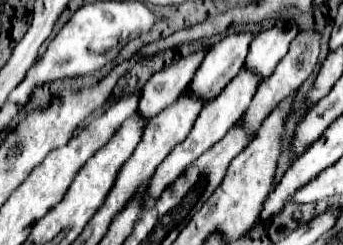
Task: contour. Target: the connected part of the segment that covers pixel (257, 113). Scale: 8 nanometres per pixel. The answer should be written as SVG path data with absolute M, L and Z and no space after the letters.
M300 33L292 43L290 43L290 51L288 55L278 63L274 75L270 79L264 79L260 85L258 85L258 91L250 103L250 107L246 109L246 113L242 115L242 129L248 133L248 135L256 135L258 127L262 125L262 121L278 107L278 103L282 103L282 99L290 97L292 93L296 93L296 89L312 75L314 67L316 67L316 61L318 61L318 53L320 53L320 47L318 47L318 35L316 33Z

